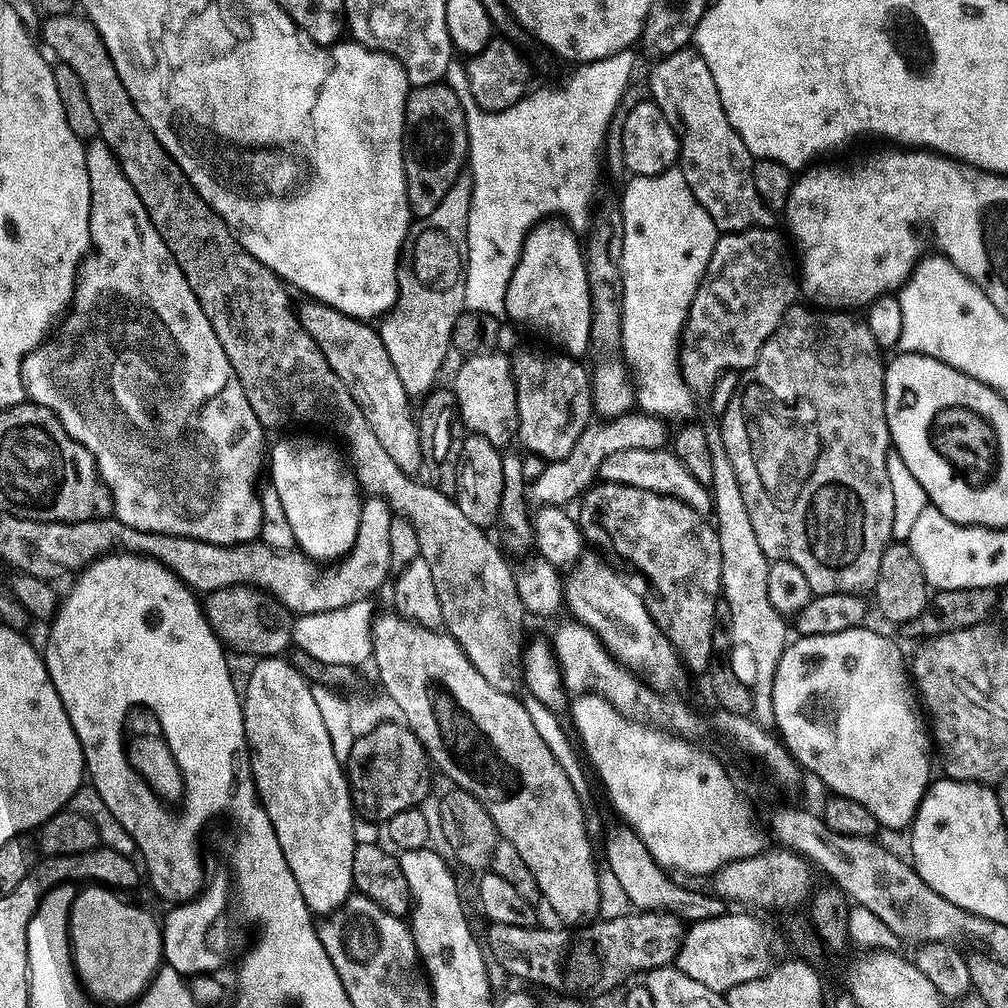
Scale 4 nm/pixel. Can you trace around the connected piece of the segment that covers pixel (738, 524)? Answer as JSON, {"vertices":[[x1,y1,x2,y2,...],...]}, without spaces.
{"vertices":[[710,424,705,429,710,460,713,463,714,478,710,491,713,498,714,526,719,534,719,545,722,546,722,596,725,605,728,604,730,614,728,638,732,647,728,661,738,680,751,691,751,698,754,700,752,718,756,724,768,730,775,725,774,674,777,673,778,662,787,648,790,635,788,636,785,617,774,610,770,603,767,589,770,560,768,554,758,545,733,463,726,454,720,427]]}

